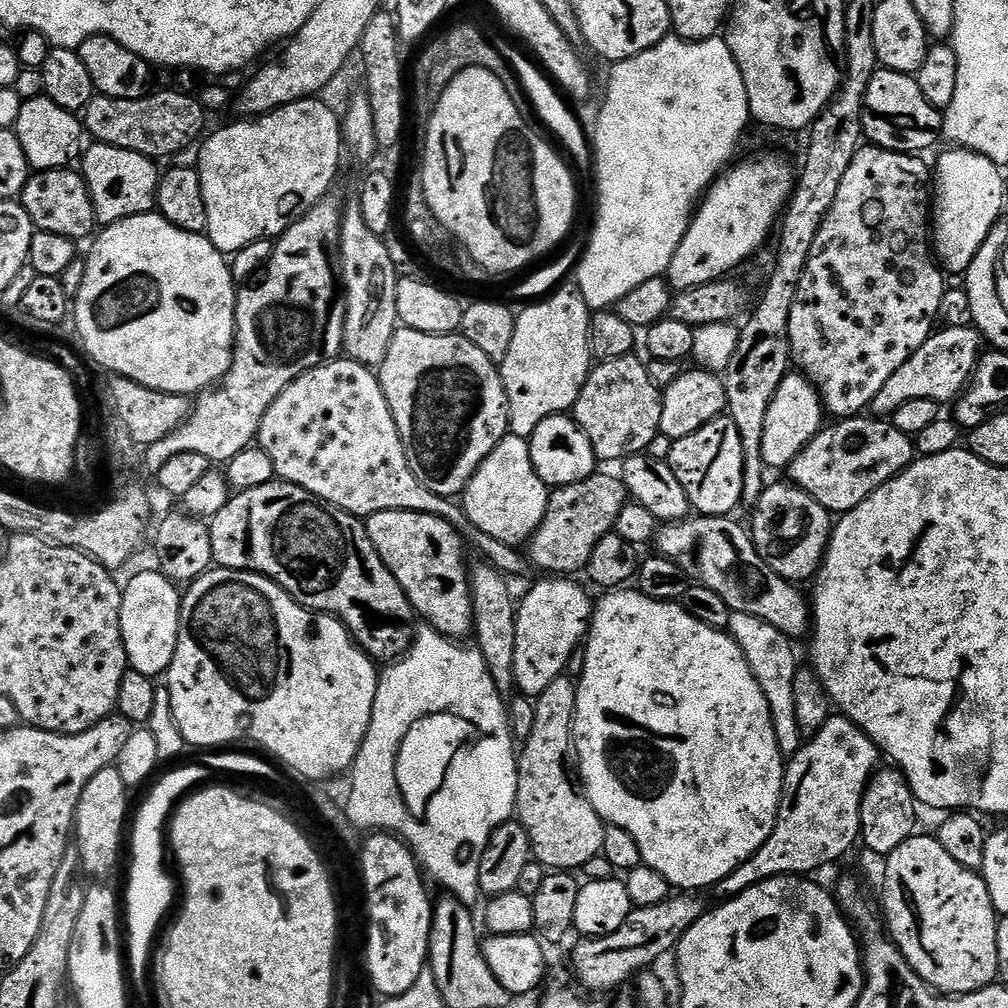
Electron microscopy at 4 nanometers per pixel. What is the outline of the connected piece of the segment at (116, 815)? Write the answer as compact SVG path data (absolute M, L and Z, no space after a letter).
M114 766L98 770L98 774L94 774L90 782L86 782L86 790L82 790L74 825L74 848L80 853L81 869L89 877L104 878L120 856L120 839L123 836L125 839L126 836L124 819L128 816L128 796L130 790L124 785L122 774L118 774Z

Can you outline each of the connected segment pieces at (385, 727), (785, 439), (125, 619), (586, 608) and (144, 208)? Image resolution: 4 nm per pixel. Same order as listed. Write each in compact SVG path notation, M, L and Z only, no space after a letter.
M420 626L415 629L412 644L403 657L389 663L388 668L379 673L378 690L374 694L374 710L370 714L370 726L366 730L366 738L356 755L350 769L352 789L348 792L346 815L352 823L353 829L372 828L368 830L383 830L389 834L399 834L404 843L412 849L421 869L429 877L433 876L445 889L449 896L455 896L463 904L475 905L476 899L481 899L480 867L482 854L486 850L489 838L498 826L509 823L516 810L516 795L518 794L518 748L512 739L512 725L508 723L508 709L505 697L494 686L494 678L486 670L486 662L482 658L480 649L475 646L467 648L459 639L445 636L442 632L435 632L430 626Z
M803 374L785 376L770 402L770 410L766 410L766 426L762 429L762 458L765 469L787 469L825 424L824 406L808 377Z
M159 570L140 572L122 591L122 642L126 650L128 667L138 674L153 678L163 677L174 662L174 650L178 646L180 629L180 602L182 592Z
M540 578L536 585L529 590L524 596L524 601L519 601L516 609L516 641L514 642L514 678L516 679L515 691L522 696L538 697L542 694L542 690L546 690L546 686L550 686L550 682L554 682L554 678L564 675L564 667L570 662L570 654L574 654L581 647L582 641L588 635L588 626L592 623L592 610L594 607L593 597L588 597L588 592L580 584L575 584L572 578Z
M99 142L91 146L93 148L85 147L82 152L82 175L94 202L97 225L107 226L153 211L156 208L156 191L162 175L161 169L156 169L159 168L157 161L134 150L122 150L118 146Z

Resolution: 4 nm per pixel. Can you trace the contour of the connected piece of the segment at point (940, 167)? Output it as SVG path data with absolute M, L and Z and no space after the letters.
M955 146L947 149L934 164L934 179L930 184L930 240L934 245L934 256L939 267L945 273L967 273L970 262L982 250L986 238L992 232L992 227L1001 223L1004 212L1004 176L1001 165L995 164L977 152Z

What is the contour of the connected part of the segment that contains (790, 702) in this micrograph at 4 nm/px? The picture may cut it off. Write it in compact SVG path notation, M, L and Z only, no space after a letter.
M741 612L732 613L727 631L740 643L746 662L750 662L750 670L754 678L758 678L758 686L762 686L762 694L766 694L780 752L785 758L790 758L802 743L798 722L794 719L794 674L798 661L796 661L796 652L792 649L793 641L784 636L782 630L770 626L770 622L754 614Z

